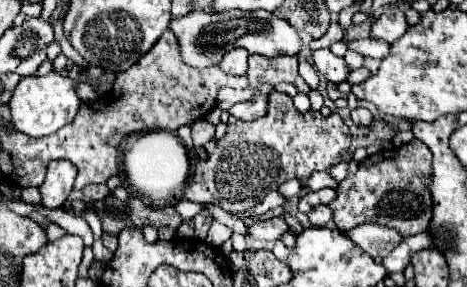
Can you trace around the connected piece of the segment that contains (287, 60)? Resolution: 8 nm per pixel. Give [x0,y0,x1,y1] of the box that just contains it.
[246,56,312,94]

